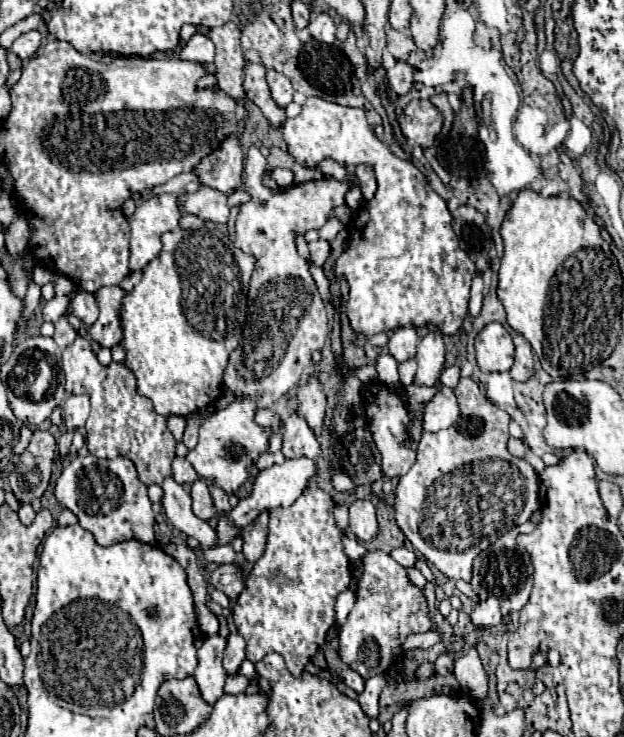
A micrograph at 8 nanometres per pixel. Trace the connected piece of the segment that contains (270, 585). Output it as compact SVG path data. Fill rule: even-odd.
M305 488L303 494L293 502L293 506L289 508L273 508L269 510L269 536L267 536L267 546L265 546L265 552L263 556L255 562L251 574L245 578L245 588L243 592L239 594L237 598L237 604L233 606L233 622L237 626L237 632L245 638L247 642L247 660L251 660L253 664L259 662L263 656L271 654L271 652L277 652L285 658L285 664L287 664L287 670L293 674L293 676L301 676L303 674L303 668L305 664L315 656L319 644L325 642L327 638L327 632L329 628L335 624L335 600L341 592L345 592L349 588L349 582L351 582L351 564L343 552L343 544L341 544L341 534L335 526L335 520L333 520L333 508L335 508L335 502L331 500L331 496L327 492L323 492L321 488Z

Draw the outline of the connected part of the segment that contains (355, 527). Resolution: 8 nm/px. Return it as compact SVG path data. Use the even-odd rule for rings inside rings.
M355 500L349 504L349 530L359 540L373 540L377 534L375 506L369 500Z

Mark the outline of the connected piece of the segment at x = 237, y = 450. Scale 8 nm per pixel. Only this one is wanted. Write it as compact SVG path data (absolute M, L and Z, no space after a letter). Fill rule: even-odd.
M237 398L225 410L217 410L213 416L205 418L199 428L199 444L187 454L201 478L213 478L227 494L233 494L247 480L247 466L251 466L259 454L269 446L271 428L261 428L253 422L255 402L247 398Z

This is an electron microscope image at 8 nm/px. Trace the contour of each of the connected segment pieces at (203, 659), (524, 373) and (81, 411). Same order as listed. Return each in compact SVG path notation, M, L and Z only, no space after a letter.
M209 636L205 638L203 646L197 652L197 668L195 668L195 680L201 692L201 698L207 704L215 704L225 692L223 684L227 678L227 672L223 668L223 650L225 650L225 638L221 636Z
M513 334L513 342L515 342L515 364L509 370L509 374L511 374L511 378L523 382L533 376L533 354L531 354L531 346L525 338Z
M81 394L81 396L69 396L65 402L63 402L63 420L67 424L67 428L71 430L77 430L77 428L83 428L85 426L85 420L89 416L89 410L91 410L91 404L89 404L89 396L87 394Z

